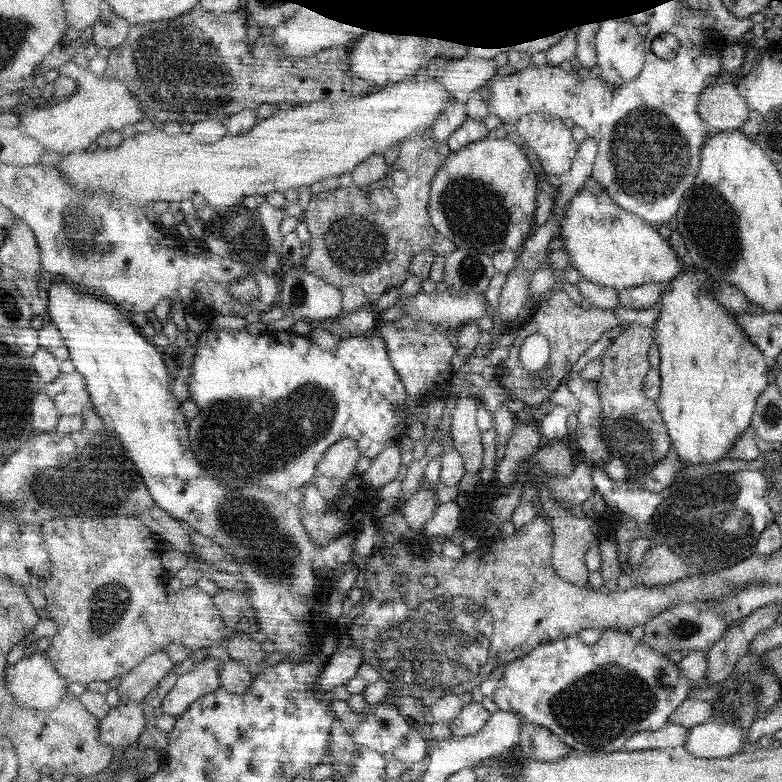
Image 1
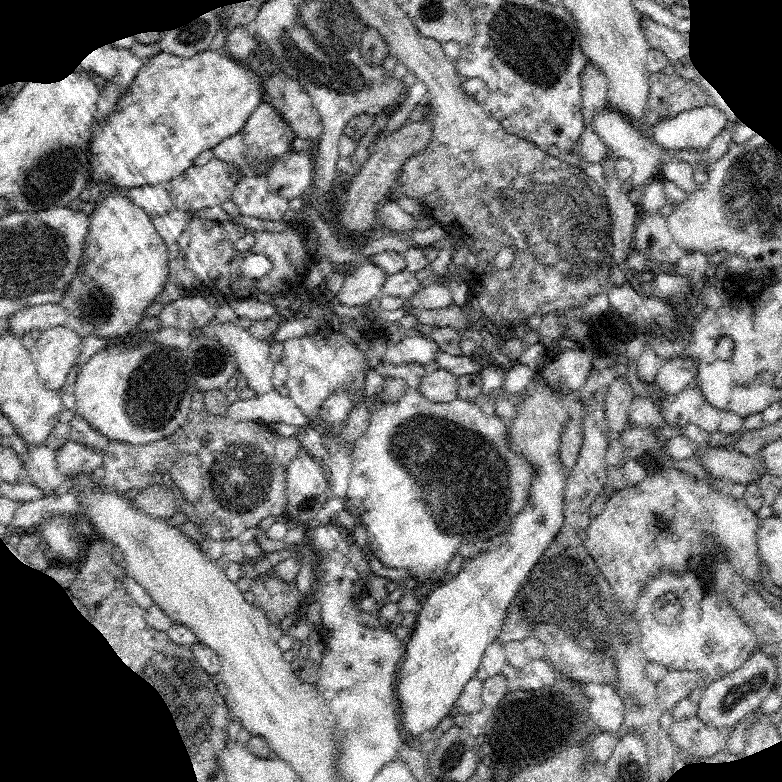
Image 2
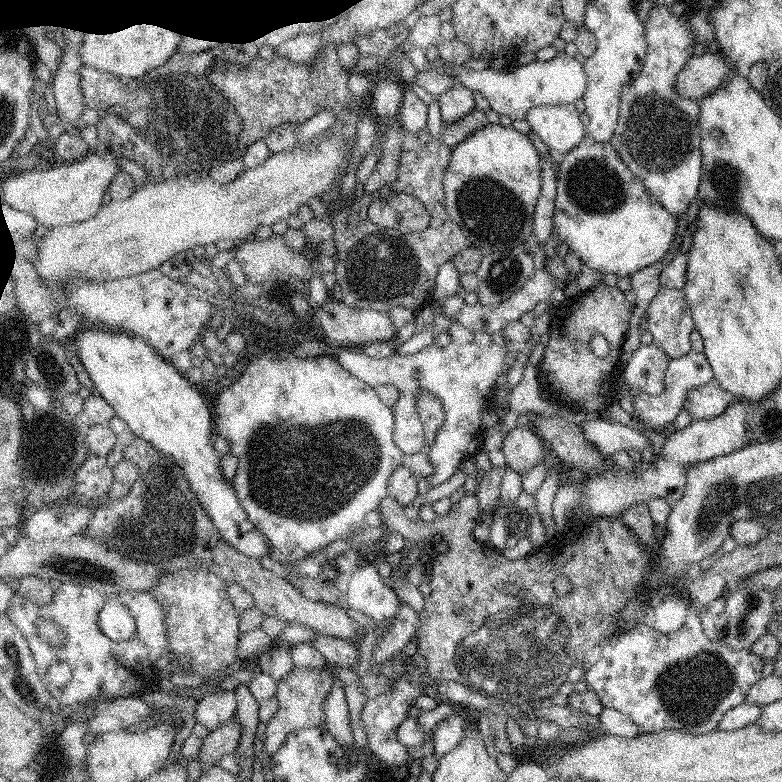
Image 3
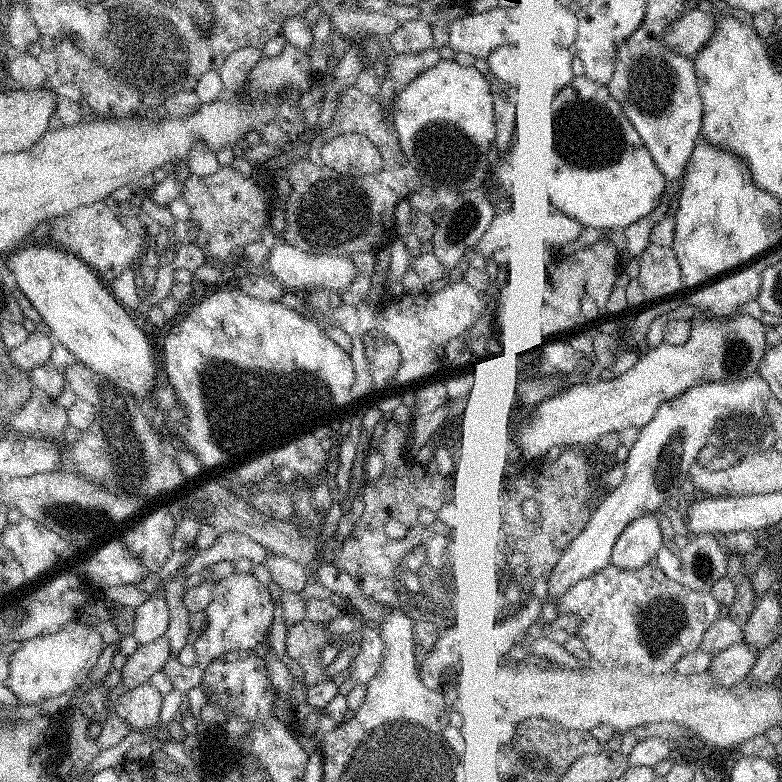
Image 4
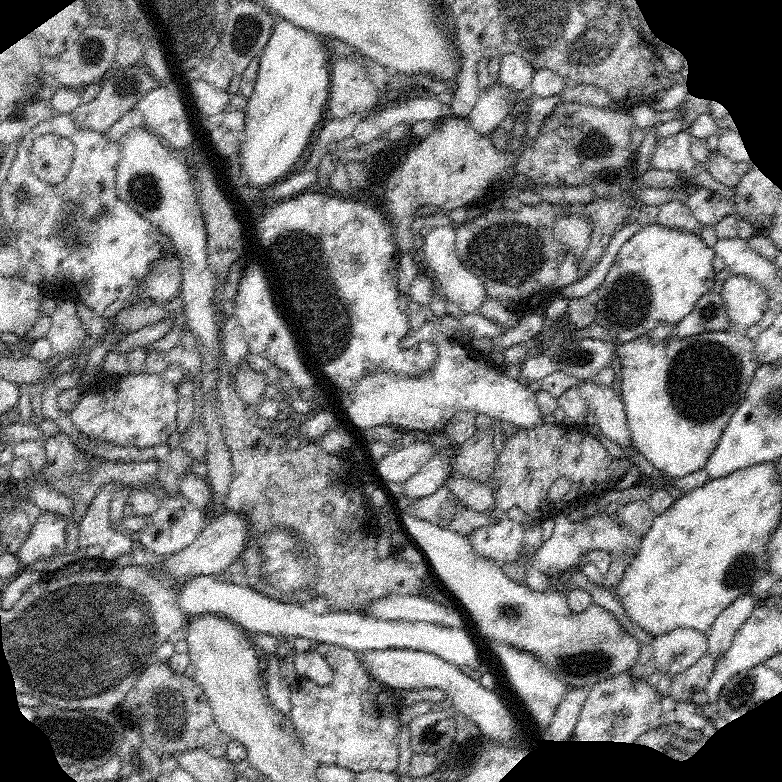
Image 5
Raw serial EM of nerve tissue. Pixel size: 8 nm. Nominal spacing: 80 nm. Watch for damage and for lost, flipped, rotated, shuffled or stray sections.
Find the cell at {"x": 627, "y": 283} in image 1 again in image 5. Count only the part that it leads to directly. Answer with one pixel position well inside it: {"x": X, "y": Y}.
{"x": 678, "y": 397}

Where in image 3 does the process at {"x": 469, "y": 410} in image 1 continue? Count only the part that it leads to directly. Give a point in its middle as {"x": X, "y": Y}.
{"x": 524, "y": 447}

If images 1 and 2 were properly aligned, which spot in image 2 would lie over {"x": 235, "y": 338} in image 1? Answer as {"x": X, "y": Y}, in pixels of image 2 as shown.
{"x": 379, "y": 540}

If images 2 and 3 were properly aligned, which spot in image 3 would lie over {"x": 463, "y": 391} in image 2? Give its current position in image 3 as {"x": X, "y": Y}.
{"x": 389, "y": 504}

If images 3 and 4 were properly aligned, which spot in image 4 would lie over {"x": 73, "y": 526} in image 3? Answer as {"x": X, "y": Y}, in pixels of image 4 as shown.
{"x": 29, "y": 465}

